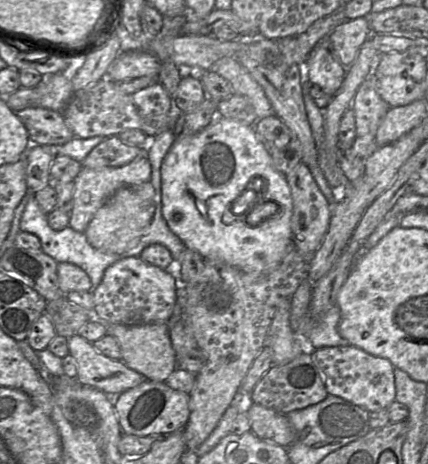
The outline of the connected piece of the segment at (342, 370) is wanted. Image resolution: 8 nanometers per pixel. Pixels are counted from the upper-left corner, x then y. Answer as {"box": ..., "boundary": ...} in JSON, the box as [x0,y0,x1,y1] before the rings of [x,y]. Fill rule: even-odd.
{"box":[312,344,395,412],"boundary":[[[350,344],[318,348],[313,350],[312,356],[328,394],[341,397],[369,412],[388,409],[395,400],[395,367],[388,359],[373,356]]]}

